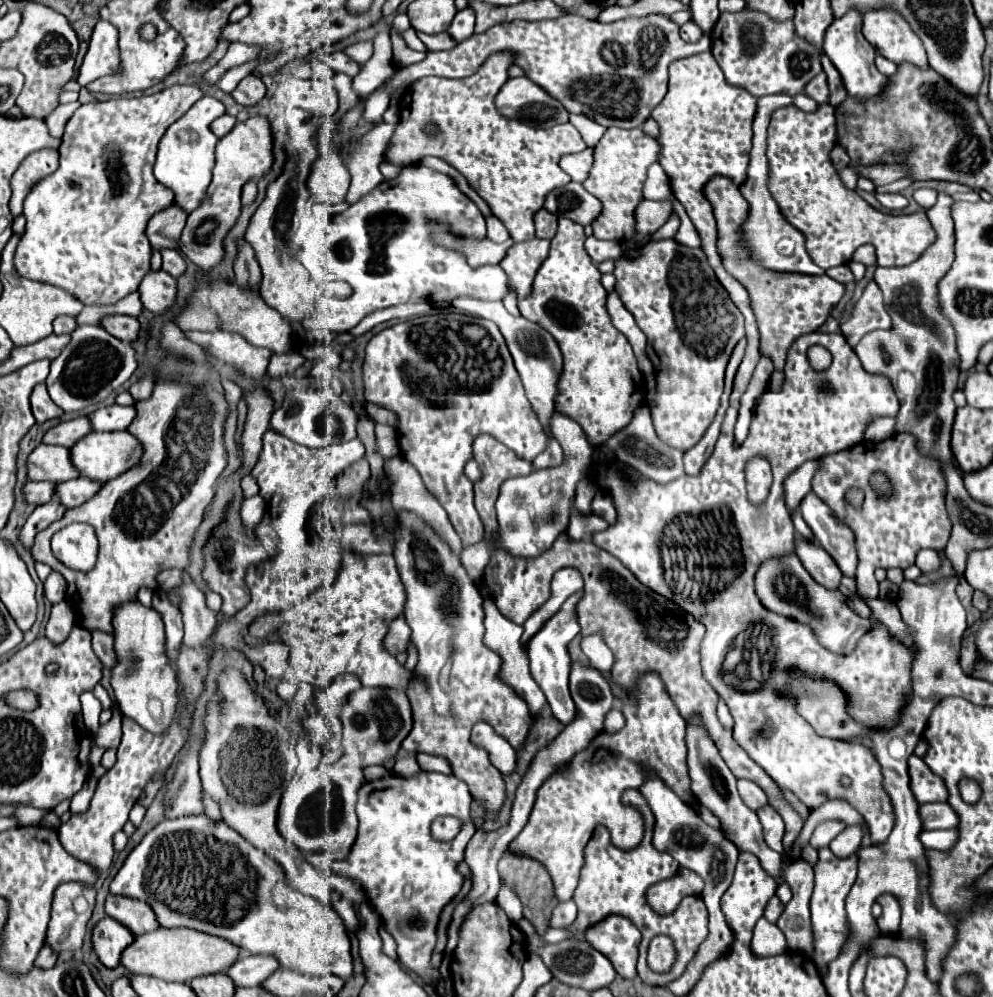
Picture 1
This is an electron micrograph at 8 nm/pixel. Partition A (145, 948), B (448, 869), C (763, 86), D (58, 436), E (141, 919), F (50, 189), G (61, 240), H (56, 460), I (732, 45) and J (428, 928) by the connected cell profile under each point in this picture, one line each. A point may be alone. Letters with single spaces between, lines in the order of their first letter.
A
B J
C I
D
E
F G
H

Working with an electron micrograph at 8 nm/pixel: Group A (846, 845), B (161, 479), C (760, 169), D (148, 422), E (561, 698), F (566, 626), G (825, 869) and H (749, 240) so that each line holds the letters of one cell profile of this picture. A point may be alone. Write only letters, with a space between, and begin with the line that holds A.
A
B D
C H
E F
G

